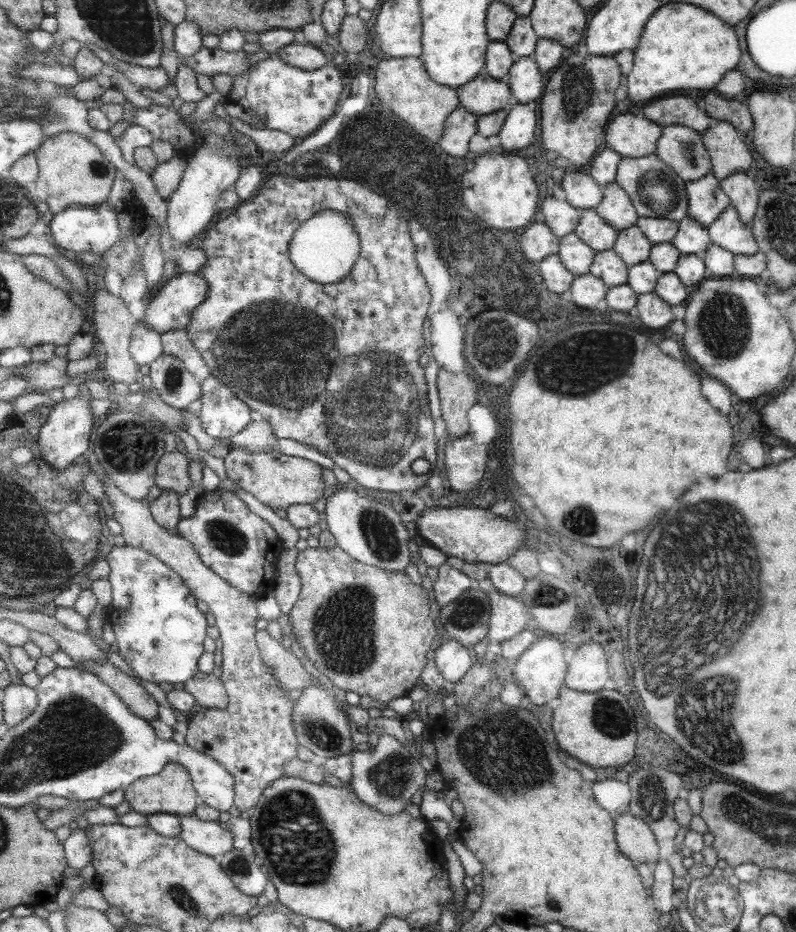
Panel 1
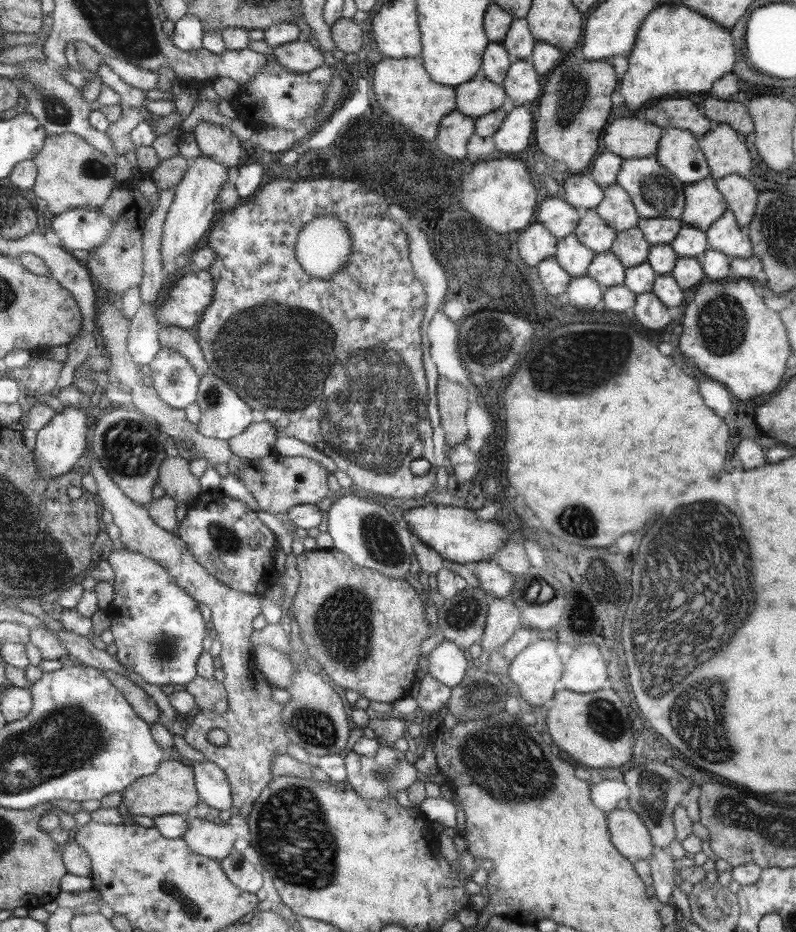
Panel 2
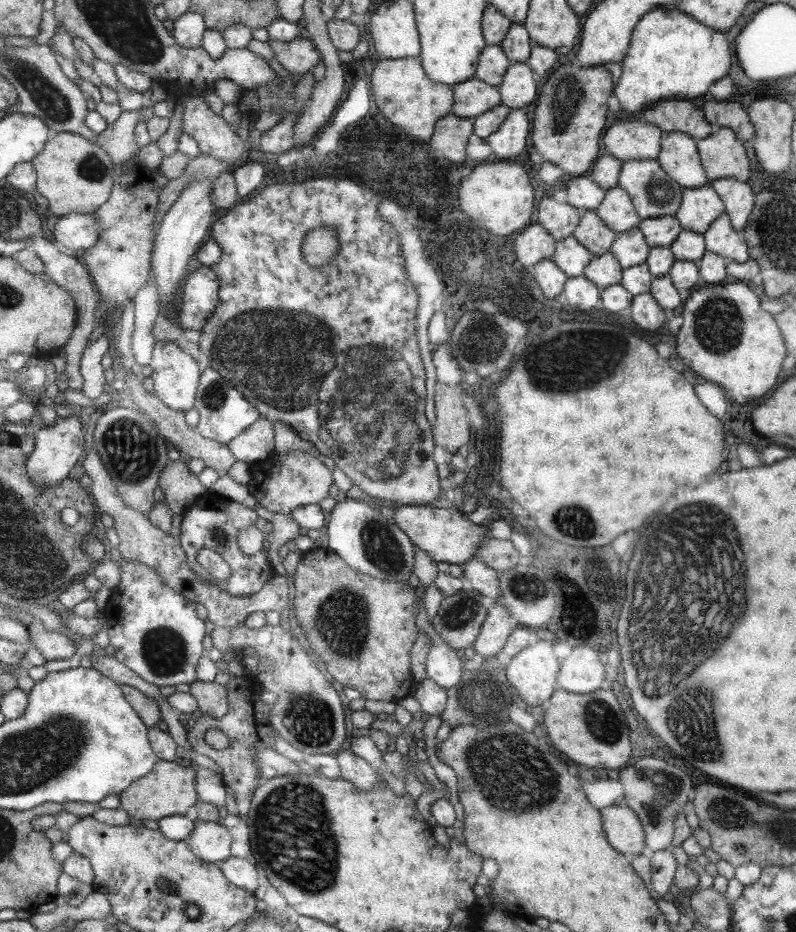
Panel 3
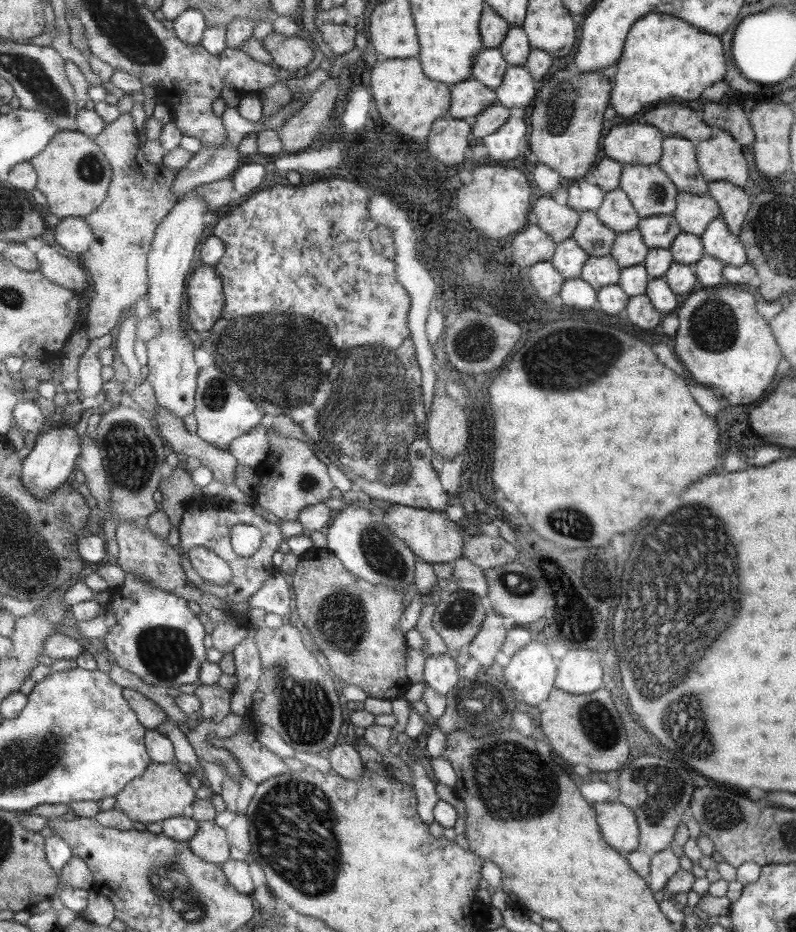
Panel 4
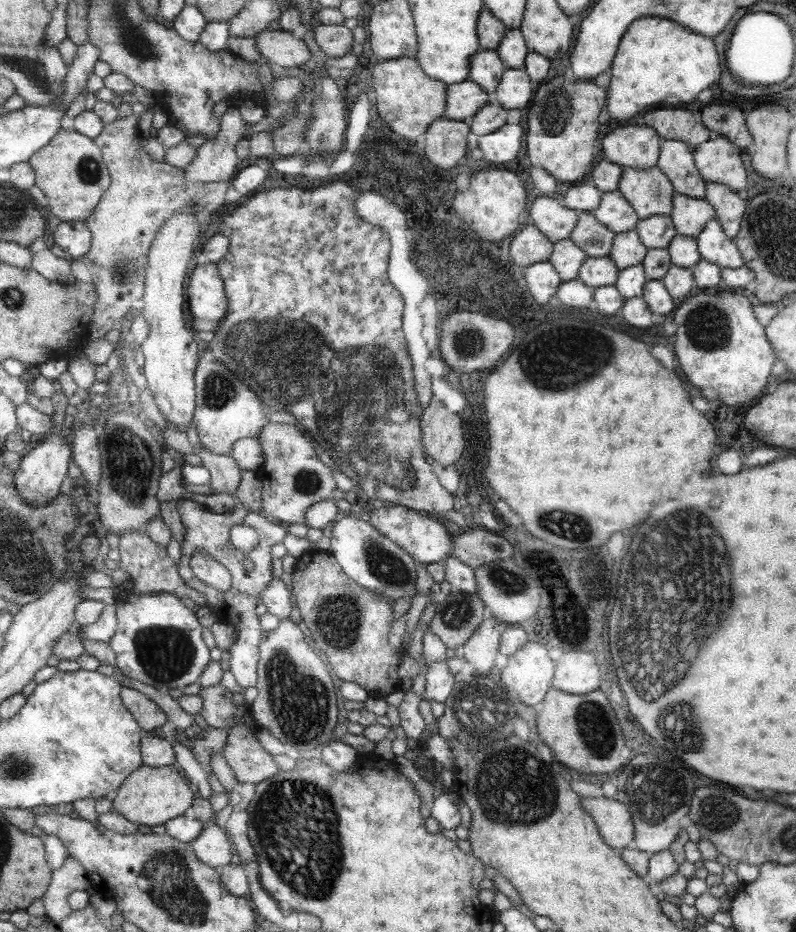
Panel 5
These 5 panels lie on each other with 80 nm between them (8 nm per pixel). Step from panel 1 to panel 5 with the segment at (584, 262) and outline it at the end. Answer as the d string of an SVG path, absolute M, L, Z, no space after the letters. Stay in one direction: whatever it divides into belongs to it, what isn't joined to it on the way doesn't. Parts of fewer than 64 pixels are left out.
M561 239L554 243L548 263L557 271L561 282L575 280L586 254L577 248L571 239Z

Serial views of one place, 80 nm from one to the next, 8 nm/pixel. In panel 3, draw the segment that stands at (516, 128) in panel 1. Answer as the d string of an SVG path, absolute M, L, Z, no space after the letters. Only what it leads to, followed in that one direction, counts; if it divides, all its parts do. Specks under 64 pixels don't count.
M510 109L499 128L490 134L485 142L499 158L517 156L525 148L525 140L529 136L529 120L521 110Z

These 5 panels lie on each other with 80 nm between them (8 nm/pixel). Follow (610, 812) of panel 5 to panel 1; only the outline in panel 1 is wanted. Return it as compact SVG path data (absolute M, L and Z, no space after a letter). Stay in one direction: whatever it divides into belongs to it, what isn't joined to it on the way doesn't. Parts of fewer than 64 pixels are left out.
M627 811L614 817L616 843L620 853L638 863L655 864L659 848L655 844L652 829L642 819L635 818Z

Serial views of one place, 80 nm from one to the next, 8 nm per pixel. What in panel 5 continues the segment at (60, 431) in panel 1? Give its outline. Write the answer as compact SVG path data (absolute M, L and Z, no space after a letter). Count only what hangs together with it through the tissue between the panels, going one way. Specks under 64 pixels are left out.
M54 431L47 435L16 466L16 486L21 498L31 506L47 506L60 497L61 484L69 477L70 466L74 460L73 442L69 444L65 438L66 431Z

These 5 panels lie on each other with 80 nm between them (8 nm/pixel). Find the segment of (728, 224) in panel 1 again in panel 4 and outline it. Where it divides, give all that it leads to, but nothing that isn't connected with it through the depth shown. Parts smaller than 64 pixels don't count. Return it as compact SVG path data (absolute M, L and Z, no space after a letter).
M717 216L700 234L705 255L713 256L725 265L741 266L745 264L747 254L744 244L738 235L734 235L722 216Z

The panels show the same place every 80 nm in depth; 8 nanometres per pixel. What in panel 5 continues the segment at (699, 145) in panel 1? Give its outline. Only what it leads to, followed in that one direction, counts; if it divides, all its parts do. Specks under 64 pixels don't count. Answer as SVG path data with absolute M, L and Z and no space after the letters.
M677 139L665 140L661 142L656 167L667 176L675 194L703 199L707 184L700 178L693 156L695 154L688 143Z

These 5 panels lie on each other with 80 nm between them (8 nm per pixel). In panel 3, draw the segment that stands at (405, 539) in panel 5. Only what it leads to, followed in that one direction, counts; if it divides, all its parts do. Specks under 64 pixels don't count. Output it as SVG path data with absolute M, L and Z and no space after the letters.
M403 505L396 510L392 519L412 538L416 548L425 550L425 554L429 554L433 562L462 565L475 557L482 542L489 537L487 522L481 525L472 524L465 515L449 508Z

